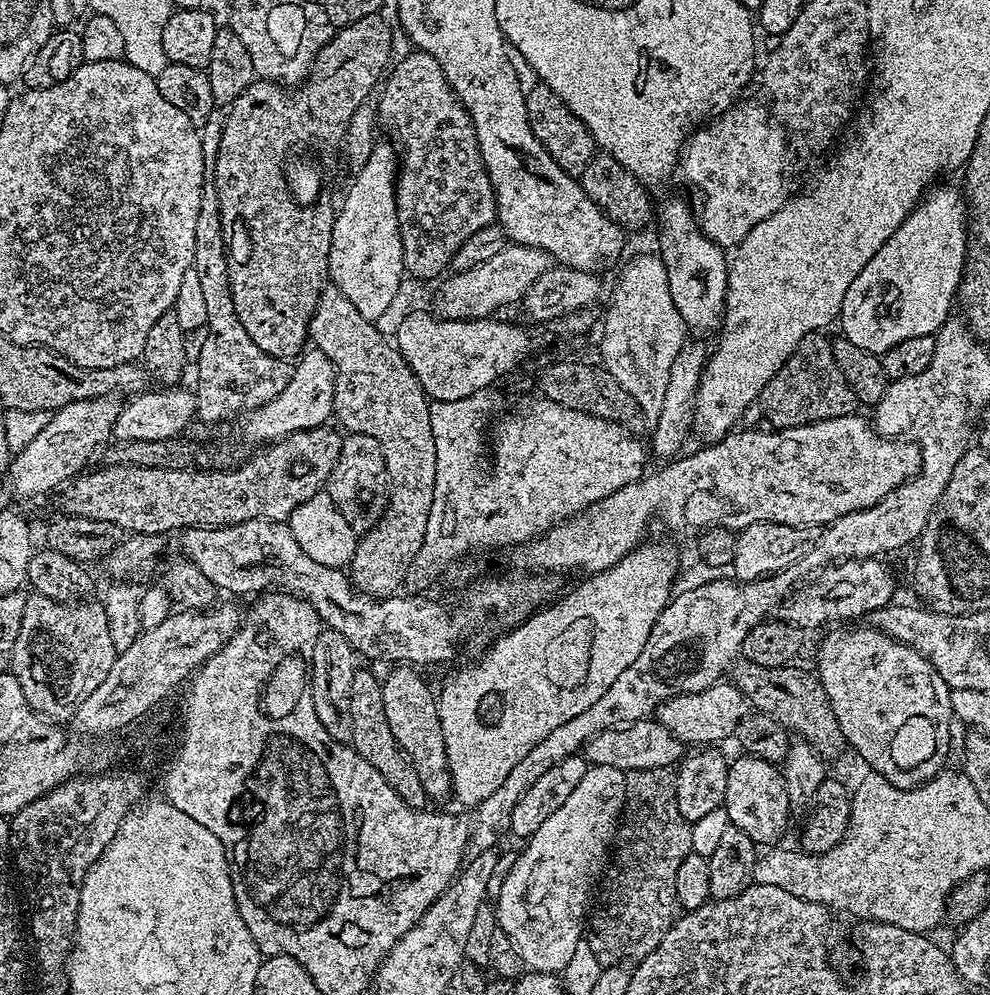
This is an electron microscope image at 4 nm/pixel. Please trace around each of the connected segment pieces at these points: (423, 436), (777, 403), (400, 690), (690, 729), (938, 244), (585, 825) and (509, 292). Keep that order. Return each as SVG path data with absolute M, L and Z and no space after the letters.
M328 286L320 294L320 304L308 325L308 334L311 343L321 348L336 367L332 410L335 419L340 419L339 427L348 428L344 430L349 433L361 432L370 438L378 438L382 454L386 458L388 505L379 522L359 537L359 544L350 563L350 579L356 591L373 598L383 598L395 596L403 589L400 587L409 579L414 558L422 550L422 542L426 538L426 522L430 522L430 506L434 502L436 451L434 430L430 430L430 400L396 344L389 337L387 340L376 327L373 321L362 318L362 314L358 314L358 310L350 306L350 302L335 286Z
M818 331L802 338L794 354L790 354L778 374L774 374L774 378L770 378L760 392L759 403L764 403L764 412L773 429L797 428L803 424L850 416L857 411L854 390L834 362L832 340L824 335L823 331Z
M396 666L392 673L382 680L382 707L386 709L386 722L390 722L390 731L394 733L394 742L412 759L414 770L418 770L418 778L426 790L429 801L436 802L452 790L452 774L448 769L446 742L442 734L442 722L438 714L438 696L435 691L428 689L428 684L419 676L417 669L412 666Z
M720 680L702 691L687 692L664 701L656 711L656 718L686 744L694 742L696 746L710 746L731 739L749 712L748 700L735 683Z
M948 188L930 196L921 199L902 222L902 226L898 226L898 230L890 234L882 250L878 250L870 258L870 262L862 266L862 274L858 274L854 282L850 282L850 290L846 290L846 298L842 298L838 325L844 331L841 332L843 339L854 342L854 346L862 350L883 354L898 346L898 342L906 342L906 338L935 336L950 319L950 310L952 304L954 308L960 282L964 277L968 246L966 201L959 191L951 192Z
M601 764L591 765L586 774L582 774L582 782L578 782L577 788L570 794L570 798L566 798L566 802L558 810L554 810L554 814L550 814L550 818L546 818L546 822L542 822L542 826L538 826L538 830L534 830L534 834L527 837L524 850L519 853L514 868L506 875L506 880L502 884L501 896L494 901L496 910L496 922L499 931L505 932L510 938L510 942L514 946L514 950L518 950L518 958L522 958L525 969L533 972L550 972L553 974L563 973L564 967L570 962L574 950L582 942L583 934L586 932L586 917L590 912L590 904L588 908L588 895L592 892L592 883L605 871L606 861L610 856L610 849L614 844L614 837L618 831L618 825L622 819L624 810L624 799L626 798L626 773L618 770L614 766L602 766Z
M509 243L486 262L472 267L465 267L457 276L447 277L448 285L441 290L440 296L448 303L453 317L477 318L491 317L499 308L507 304L523 301L524 296L546 274L546 270L553 267L554 261L548 253L538 250L534 246Z

